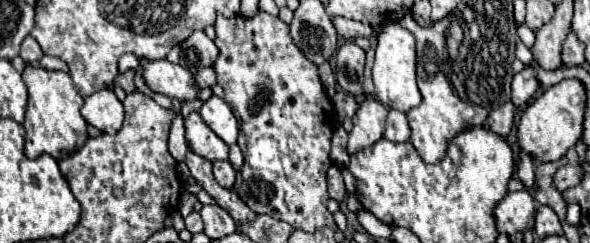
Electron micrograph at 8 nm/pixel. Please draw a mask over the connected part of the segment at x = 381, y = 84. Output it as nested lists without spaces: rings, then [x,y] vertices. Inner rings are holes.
[[[388,23],[382,27],[376,45],[376,59],[372,67],[376,97],[382,105],[390,109],[398,109],[406,113],[408,109],[416,107],[422,97],[416,87],[416,49],[414,49],[414,35],[398,23]]]

